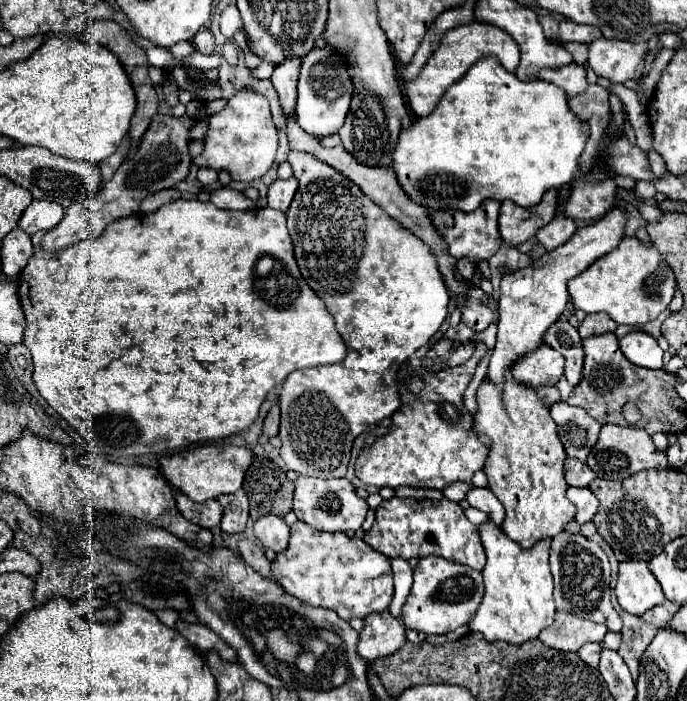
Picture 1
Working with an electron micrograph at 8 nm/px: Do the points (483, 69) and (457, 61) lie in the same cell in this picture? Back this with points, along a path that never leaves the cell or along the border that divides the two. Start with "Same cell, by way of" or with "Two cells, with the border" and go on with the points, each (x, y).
Two cells, with the border (414, 118), (430, 114), (440, 101), (440, 98), (446, 93), (446, 90), (452, 84), (458, 82), (484, 56), (495, 56), (508, 72), (515, 72)

